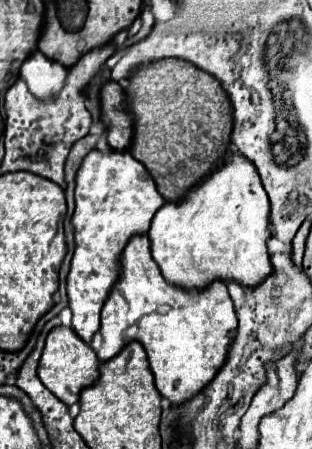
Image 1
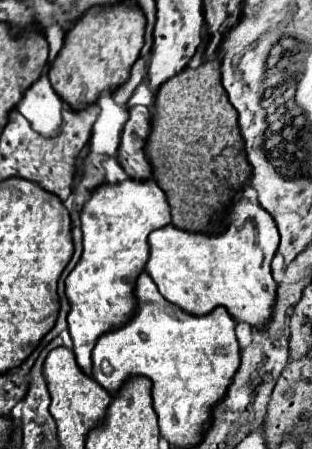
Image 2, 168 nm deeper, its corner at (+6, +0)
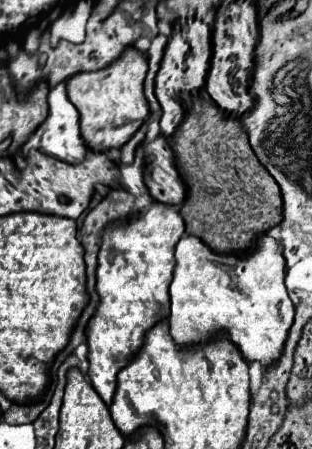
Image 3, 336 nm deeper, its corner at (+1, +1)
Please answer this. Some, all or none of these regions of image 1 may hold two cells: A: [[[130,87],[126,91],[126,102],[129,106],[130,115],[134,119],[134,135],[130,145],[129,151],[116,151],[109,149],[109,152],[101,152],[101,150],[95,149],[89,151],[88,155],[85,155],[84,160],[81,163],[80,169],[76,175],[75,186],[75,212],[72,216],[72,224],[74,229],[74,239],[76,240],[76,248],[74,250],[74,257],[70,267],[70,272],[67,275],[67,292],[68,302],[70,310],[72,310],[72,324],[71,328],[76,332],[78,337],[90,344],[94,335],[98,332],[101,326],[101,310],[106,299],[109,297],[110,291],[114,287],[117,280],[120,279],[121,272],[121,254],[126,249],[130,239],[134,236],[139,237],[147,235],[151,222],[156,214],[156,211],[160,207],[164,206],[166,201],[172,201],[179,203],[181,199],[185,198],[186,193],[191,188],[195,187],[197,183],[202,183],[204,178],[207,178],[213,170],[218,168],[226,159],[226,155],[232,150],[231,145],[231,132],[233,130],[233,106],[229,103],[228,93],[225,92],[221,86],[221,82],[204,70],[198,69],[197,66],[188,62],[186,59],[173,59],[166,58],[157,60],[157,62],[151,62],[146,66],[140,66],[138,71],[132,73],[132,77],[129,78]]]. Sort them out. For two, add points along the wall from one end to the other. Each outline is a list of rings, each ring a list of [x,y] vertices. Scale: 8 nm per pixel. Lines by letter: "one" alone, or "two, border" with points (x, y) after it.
A: two, border (129, 150), (147, 170), (153, 179), (157, 191), (166, 200)

